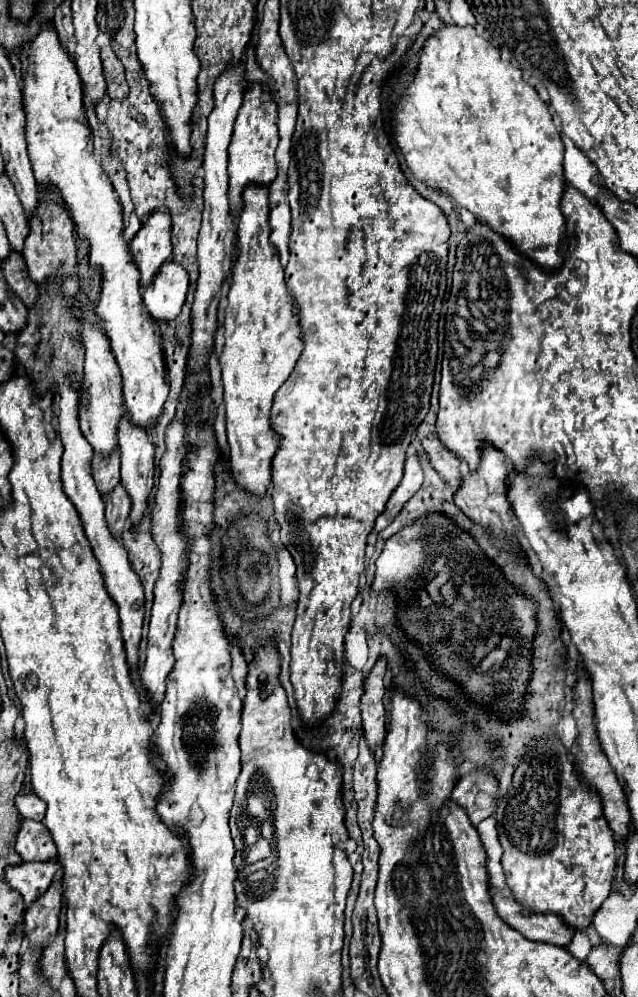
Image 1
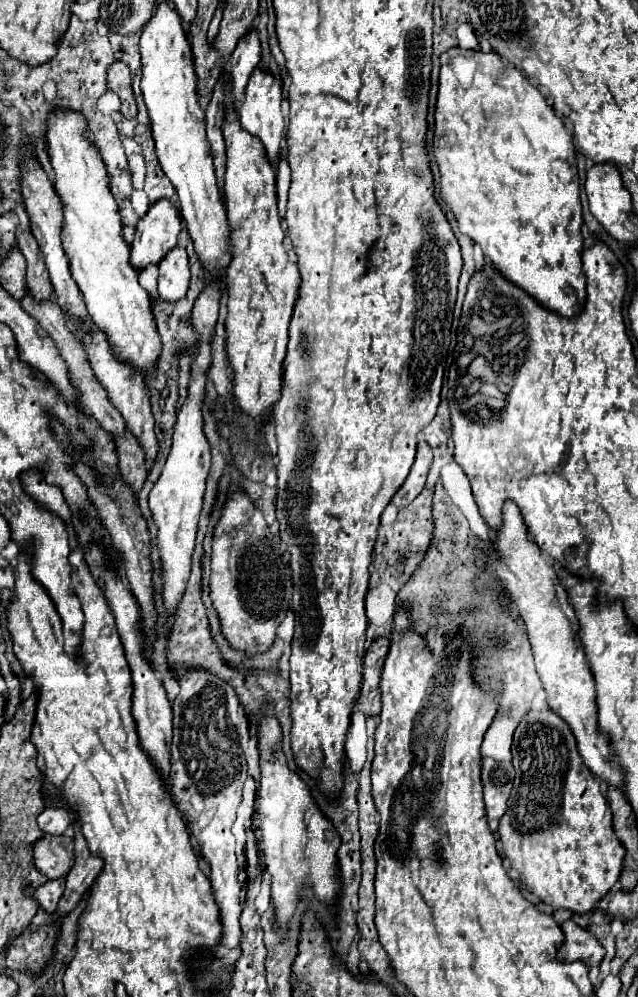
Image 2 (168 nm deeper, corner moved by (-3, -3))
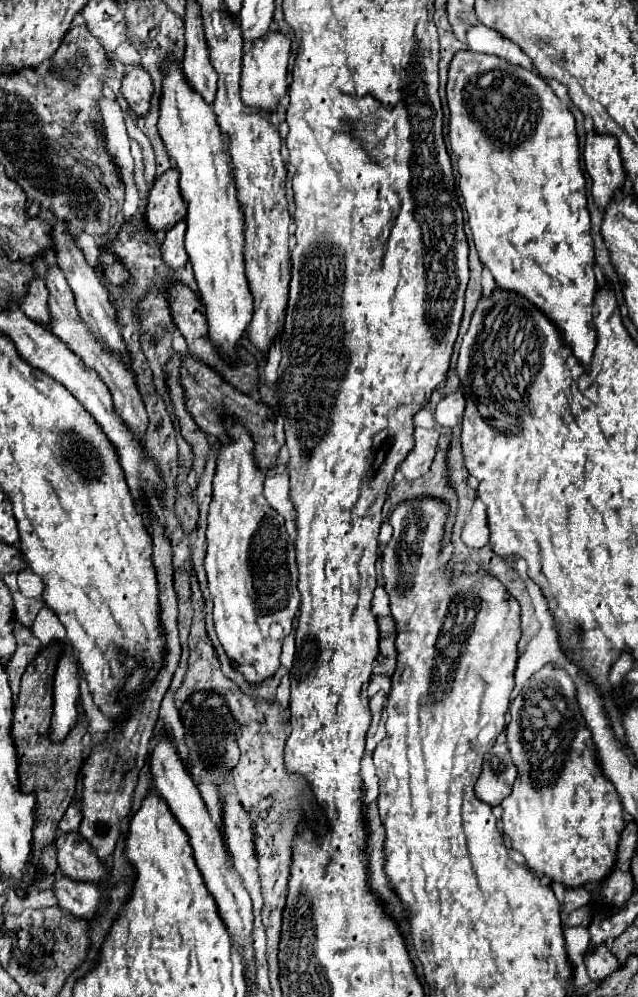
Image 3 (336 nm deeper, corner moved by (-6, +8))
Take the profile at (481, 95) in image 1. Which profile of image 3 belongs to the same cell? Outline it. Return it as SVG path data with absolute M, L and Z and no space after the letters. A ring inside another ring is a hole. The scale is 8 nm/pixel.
M457 51L449 65L449 81L447 81L447 101L449 101L449 145L451 153L457 161L457 173L459 173L459 189L465 201L469 227L473 233L475 247L479 251L481 261L489 267L491 275L495 277L497 287L517 291L519 295L527 297L531 303L537 303L537 307L547 313L547 317L561 329L563 341L569 343L577 355L577 359L589 367L589 361L593 357L593 349L597 345L597 333L593 327L593 295L597 289L595 273L593 273L593 239L591 239L591 221L587 211L587 199L585 199L585 177L581 171L581 159L579 159L579 141L575 131L575 117L569 109L565 109L559 101L559 97L549 89L549 85L533 71L527 71L519 65L509 63L507 59L501 59L497 55L487 53L475 53L475 51Z

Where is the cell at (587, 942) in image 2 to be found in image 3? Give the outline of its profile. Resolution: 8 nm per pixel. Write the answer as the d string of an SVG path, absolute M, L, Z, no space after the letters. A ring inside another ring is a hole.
M605 943L597 945L595 949L589 949L583 955L583 961L585 961L587 973L593 981L607 977L611 971L615 971L615 967L619 967L619 961L613 957L611 949L607 949Z

